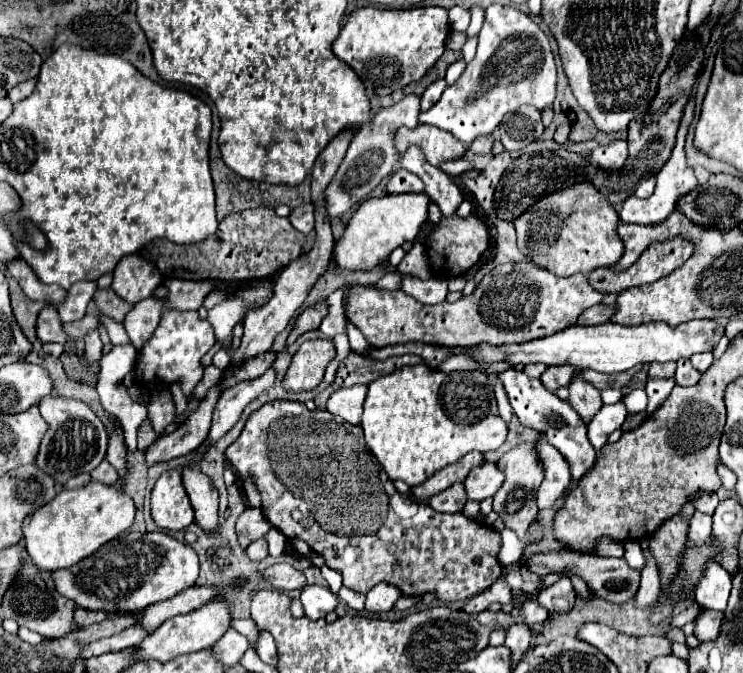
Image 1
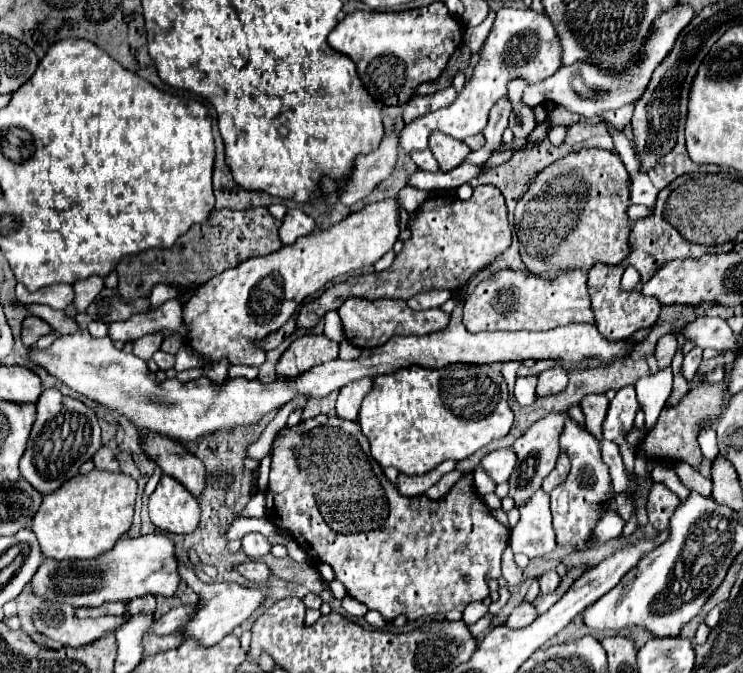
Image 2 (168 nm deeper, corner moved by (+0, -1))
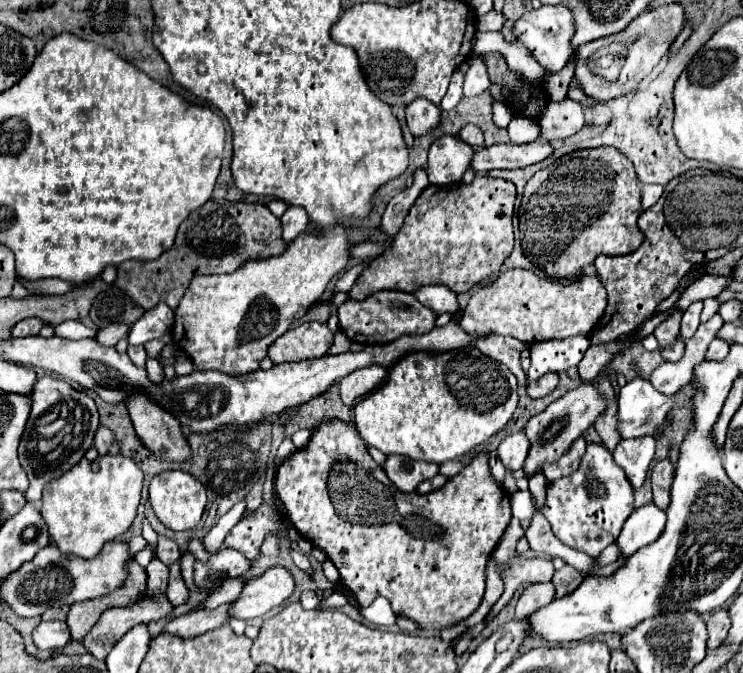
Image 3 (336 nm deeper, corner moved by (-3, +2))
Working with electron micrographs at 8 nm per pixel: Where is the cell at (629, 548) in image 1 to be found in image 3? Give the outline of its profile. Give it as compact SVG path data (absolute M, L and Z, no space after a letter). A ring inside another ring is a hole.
M636 377L636 379L628 381L618 393L618 433L620 433L620 437L634 439L634 437L642 437L642 435L654 435L660 421L668 413L668 405L670 407L684 407L684 409L692 411L692 403L694 403L692 397L696 395L696 391L698 389L692 387L692 383L688 383L676 395L664 395L664 393L656 391L652 387L652 383L646 379Z

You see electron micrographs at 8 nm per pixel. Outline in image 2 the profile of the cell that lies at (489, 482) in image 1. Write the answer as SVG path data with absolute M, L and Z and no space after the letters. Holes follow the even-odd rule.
M501 448L501 450L495 450L491 454L487 454L483 460L481 460L481 466L489 472L489 476L501 484L509 478L509 474L513 472L515 468L515 462L517 462L517 456L513 454L513 448Z

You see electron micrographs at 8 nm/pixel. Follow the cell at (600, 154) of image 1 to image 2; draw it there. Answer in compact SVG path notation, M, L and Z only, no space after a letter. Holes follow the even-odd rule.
M589 148L589 150L579 150L579 152L571 152L563 158L559 158L557 162L553 162L551 166L547 166L545 170L541 170L537 174L537 178L529 184L529 190L521 196L521 200L517 202L515 208L515 232L519 238L519 250L521 250L521 258L525 262L525 266L529 268L529 272L541 276L547 272L563 272L563 270L571 270L571 268L579 268L579 270L589 270L593 264L603 262L603 264L621 264L627 256L629 256L629 216L625 214L629 206L629 174L621 162L621 158L617 156L617 152L611 150L601 150L601 148Z

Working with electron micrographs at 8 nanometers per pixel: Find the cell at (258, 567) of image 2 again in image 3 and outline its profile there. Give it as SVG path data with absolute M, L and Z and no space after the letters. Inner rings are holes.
M220 549L216 555L210 557L208 563L196 561L194 563L194 581L198 587L218 587L226 579L242 577L250 571L250 561L234 549Z

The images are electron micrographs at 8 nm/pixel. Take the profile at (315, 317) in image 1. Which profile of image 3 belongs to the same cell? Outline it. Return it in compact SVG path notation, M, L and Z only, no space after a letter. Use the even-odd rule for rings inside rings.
M476 175L470 185L428 185L410 207L392 247L358 275L348 297L362 301L386 289L414 293L424 285L446 285L454 293L466 293L474 283L496 273L512 253L514 199L516 187L510 181L486 175Z

